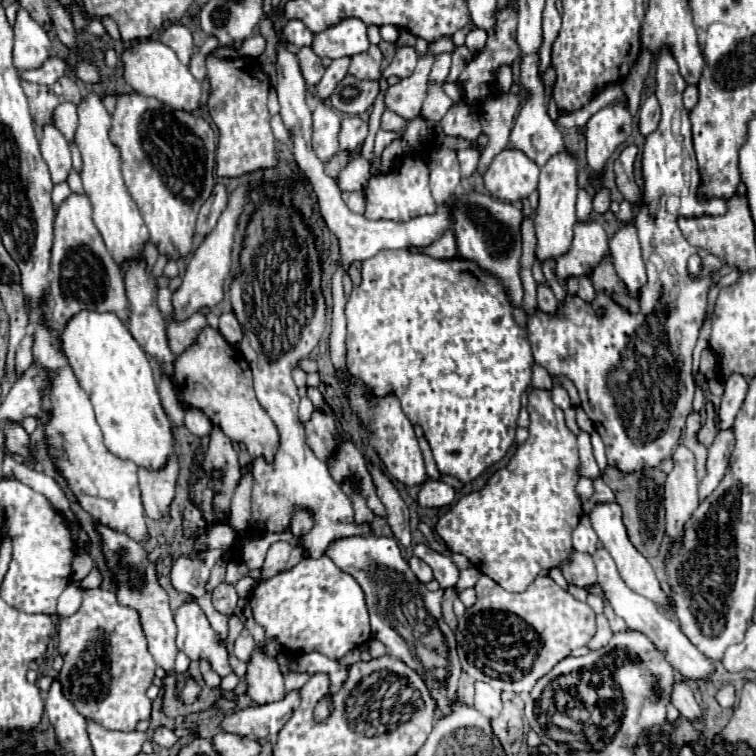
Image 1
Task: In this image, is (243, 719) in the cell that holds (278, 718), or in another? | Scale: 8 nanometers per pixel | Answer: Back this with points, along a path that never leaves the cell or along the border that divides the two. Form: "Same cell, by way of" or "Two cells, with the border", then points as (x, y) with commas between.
Same cell, by way of (275, 713)

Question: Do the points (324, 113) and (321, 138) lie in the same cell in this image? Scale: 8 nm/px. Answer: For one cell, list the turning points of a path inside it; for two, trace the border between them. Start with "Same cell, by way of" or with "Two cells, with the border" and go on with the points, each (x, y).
Same cell, by way of (332, 128)

